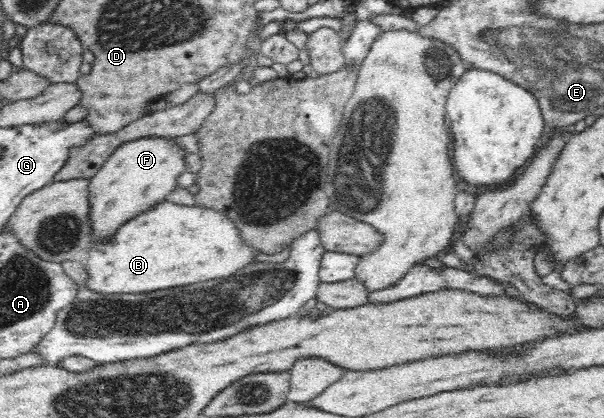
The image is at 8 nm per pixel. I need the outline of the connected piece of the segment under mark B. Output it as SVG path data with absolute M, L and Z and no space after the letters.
M169 201L160 202L150 208L138 218L122 225L116 232L110 244L92 244L89 250L89 259L86 269L88 269L88 282L85 286L90 290L105 294L140 294L142 292L152 293L174 286L184 286L184 284L196 284L196 282L206 282L214 278L226 278L232 276L236 270L242 270L246 266L258 264L256 257L262 254L261 250L254 249L248 245L240 229L236 228L236 223L222 211L214 208L180 205Z

